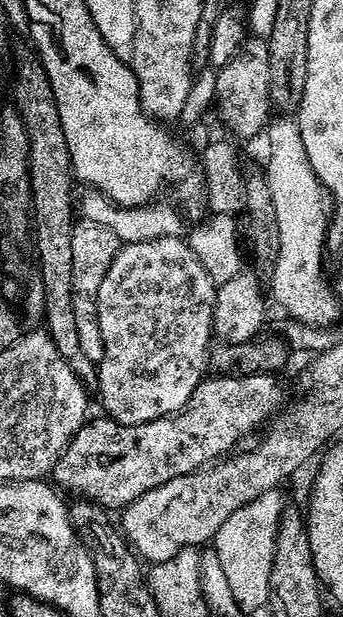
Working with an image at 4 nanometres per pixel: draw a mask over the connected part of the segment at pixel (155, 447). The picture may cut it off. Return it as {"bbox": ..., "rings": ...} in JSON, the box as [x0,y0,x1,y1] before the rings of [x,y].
{"bbox":[54,373,285,511],"rings":[[[275,373],[207,375],[193,391],[187,408],[170,417],[124,423],[106,415],[92,416],[84,421],[57,459],[54,480],[64,490],[80,493],[80,498],[111,511],[122,510],[145,495],[145,491],[212,464],[230,454],[238,446],[235,444],[245,440],[254,429],[262,430],[285,404],[283,385],[277,378]]]}

